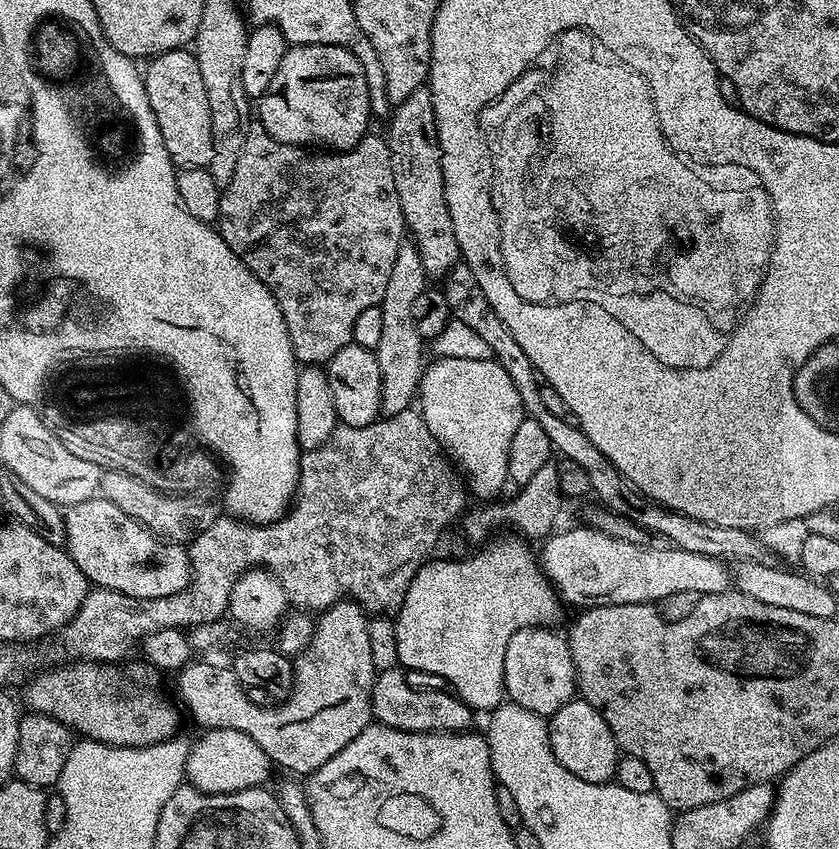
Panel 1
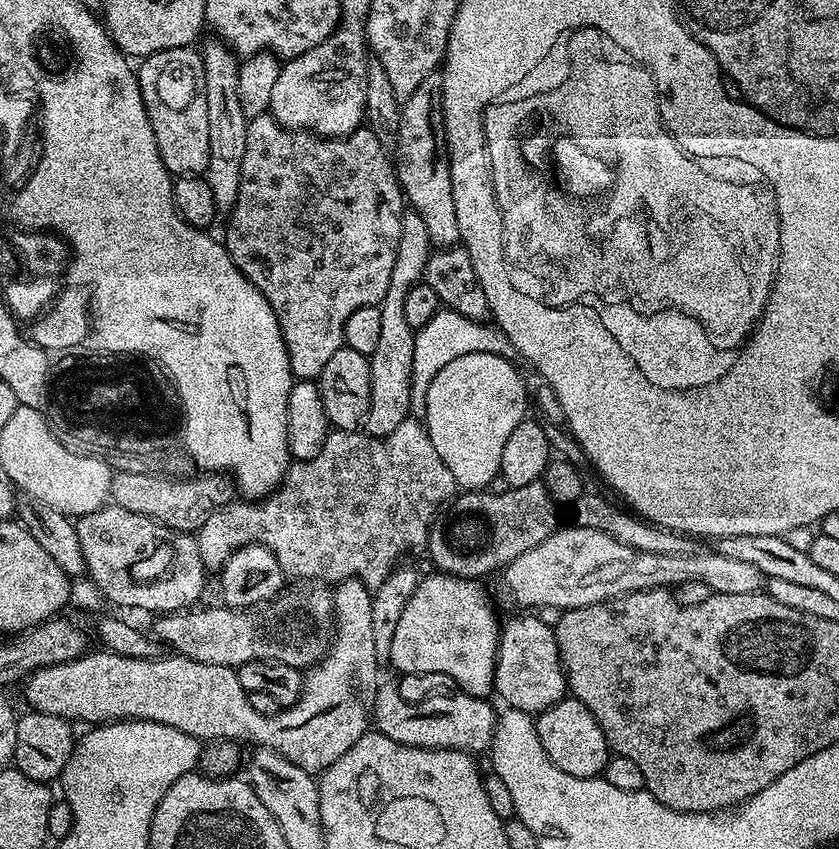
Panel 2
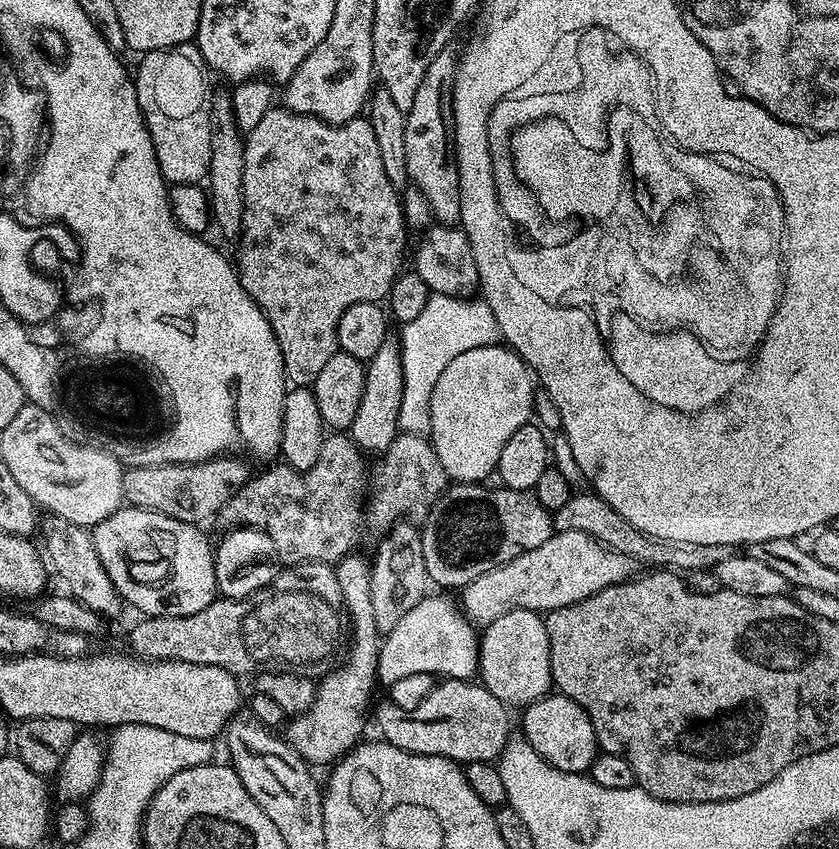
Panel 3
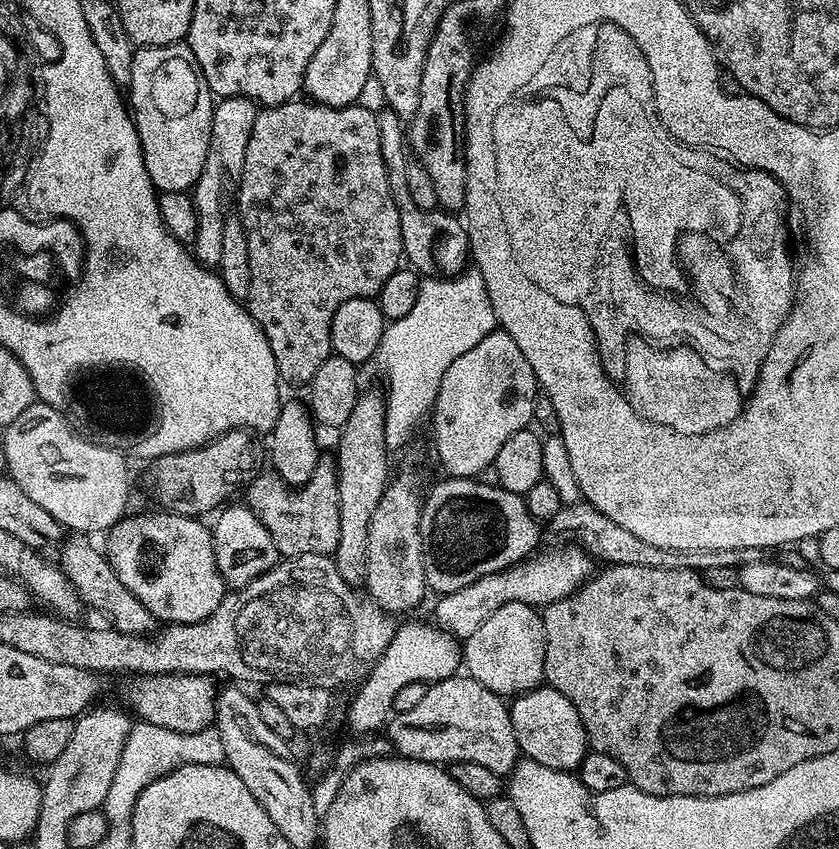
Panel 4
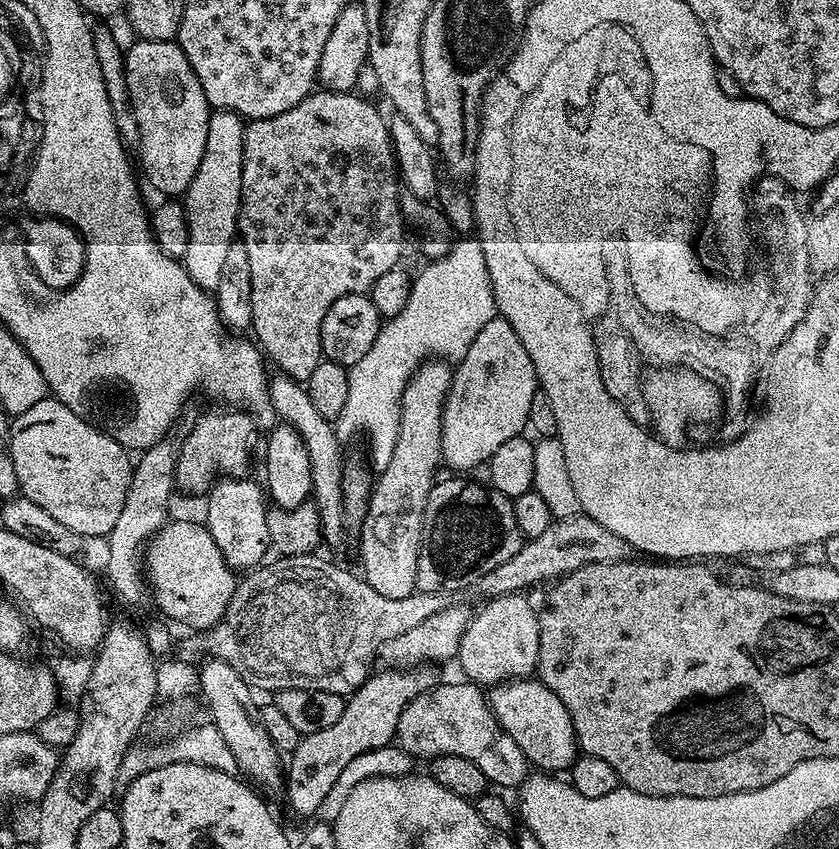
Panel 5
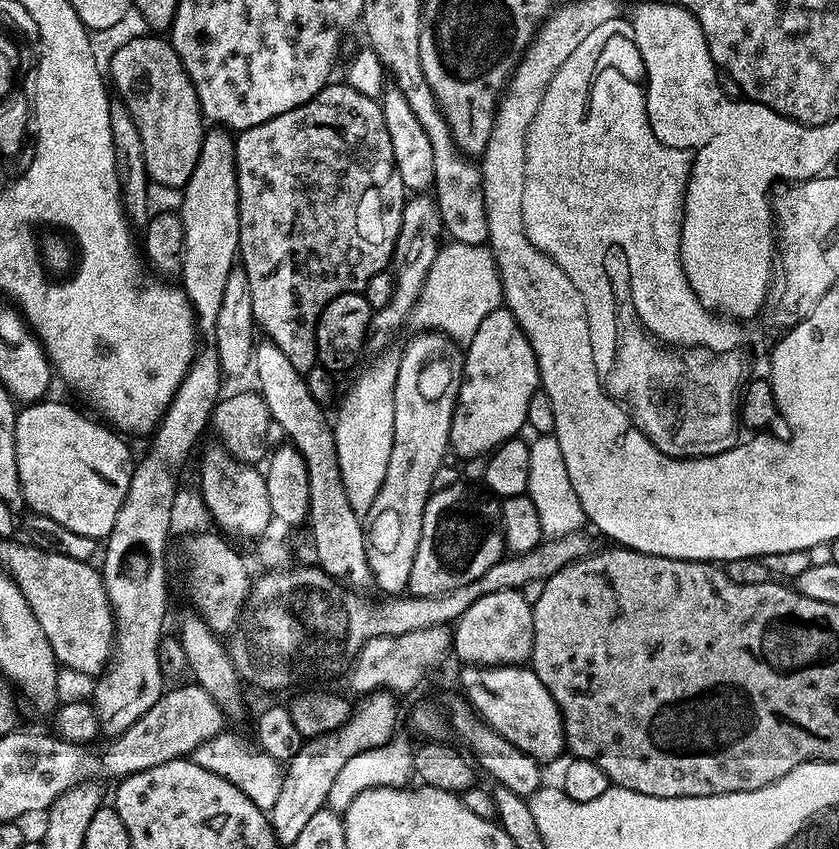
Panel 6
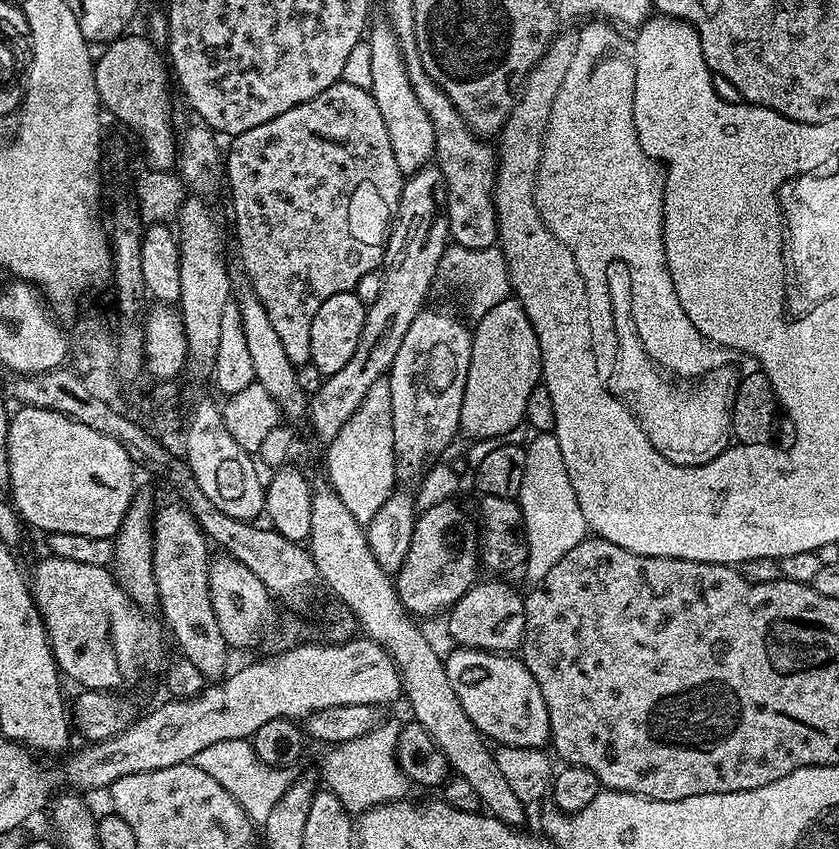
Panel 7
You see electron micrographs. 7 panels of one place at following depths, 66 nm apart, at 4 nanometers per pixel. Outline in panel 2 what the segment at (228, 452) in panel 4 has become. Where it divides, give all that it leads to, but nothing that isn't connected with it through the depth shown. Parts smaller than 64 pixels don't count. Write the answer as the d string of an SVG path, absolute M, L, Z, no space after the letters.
M120 470L113 475L111 503L122 506L122 510L134 510L134 514L146 514L162 522L162 526L174 532L195 534L218 510L234 499L234 484L224 474L192 474L187 478L138 474L135 470Z

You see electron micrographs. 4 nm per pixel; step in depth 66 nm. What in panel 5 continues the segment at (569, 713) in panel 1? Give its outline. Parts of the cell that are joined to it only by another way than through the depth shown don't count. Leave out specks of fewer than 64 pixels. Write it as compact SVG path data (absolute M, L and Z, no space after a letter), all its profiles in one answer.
M538 678L523 680L506 680L497 684L487 693L488 704L498 722L518 742L518 750L526 754L529 765L544 774L560 774L571 769L576 760L576 731L574 722L570 722L570 714L566 714L566 706L562 706L562 698L554 694Z

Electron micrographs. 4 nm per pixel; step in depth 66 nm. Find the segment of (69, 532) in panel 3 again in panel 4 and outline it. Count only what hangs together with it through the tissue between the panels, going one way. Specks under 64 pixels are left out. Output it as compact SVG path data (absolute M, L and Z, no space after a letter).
M72 534L69 537L69 540L67 537L63 541L59 549L61 552L58 563L68 581L76 587L76 593L80 595L81 601L87 607L89 604L94 611L101 612L108 619L105 621L110 622L111 627L117 632L128 632L132 636L155 633L158 628L156 617L150 614L150 610L146 610L146 606L142 606L142 602L138 602L138 598L134 598L134 594L130 594L130 590L126 590L126 586L122 586L118 574L114 574L110 566L107 555L101 549L99 552L88 541L91 539L87 535Z

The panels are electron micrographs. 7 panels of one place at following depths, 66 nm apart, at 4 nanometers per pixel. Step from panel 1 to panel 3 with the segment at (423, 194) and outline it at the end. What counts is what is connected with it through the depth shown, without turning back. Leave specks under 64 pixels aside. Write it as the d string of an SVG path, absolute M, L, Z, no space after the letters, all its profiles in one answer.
M451 51L440 52L432 59L422 86L414 98L414 106L406 113L406 170L409 181L430 202L433 221L437 225L459 225L462 194L458 194L458 166L452 146L452 91L458 63Z

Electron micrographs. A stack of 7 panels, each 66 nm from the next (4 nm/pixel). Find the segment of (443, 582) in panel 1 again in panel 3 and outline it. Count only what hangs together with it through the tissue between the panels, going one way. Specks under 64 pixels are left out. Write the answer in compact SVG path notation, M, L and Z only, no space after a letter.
M429 594L425 596L414 610L410 610L398 621L398 626L390 630L383 637L378 654L378 670L376 675L379 683L396 684L399 680L404 680L407 676L420 676L425 672L428 676L440 676L436 678L447 678L450 680L472 680L477 675L480 667L480 641L477 629L471 620L464 615L461 605L451 595L440 594L435 596Z

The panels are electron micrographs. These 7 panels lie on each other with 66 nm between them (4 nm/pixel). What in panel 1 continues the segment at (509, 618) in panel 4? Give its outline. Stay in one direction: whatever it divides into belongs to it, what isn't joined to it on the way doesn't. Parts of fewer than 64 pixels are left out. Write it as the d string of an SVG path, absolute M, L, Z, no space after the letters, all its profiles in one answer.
M552 628L518 630L506 646L504 690L511 703L526 706L526 710L545 718L551 718L559 708L566 706L578 692L567 639Z

